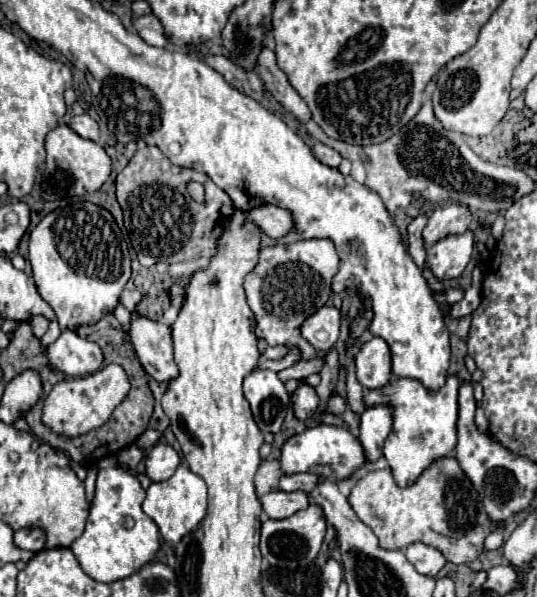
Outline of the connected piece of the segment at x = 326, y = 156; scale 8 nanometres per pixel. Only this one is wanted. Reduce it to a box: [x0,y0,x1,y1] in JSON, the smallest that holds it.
[313,143,341,167]

